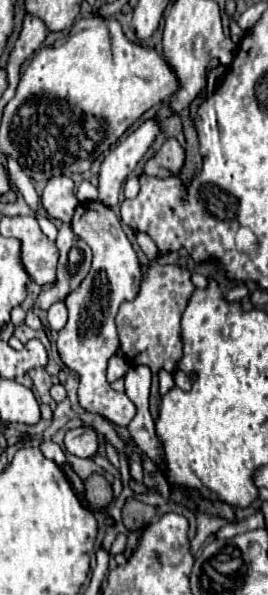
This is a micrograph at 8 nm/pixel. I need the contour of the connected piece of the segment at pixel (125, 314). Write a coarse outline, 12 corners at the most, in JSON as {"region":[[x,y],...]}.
{"region":[[150,264],[137,298],[117,314],[131,364],[167,370],[181,390],[181,314],[195,290],[181,266]]}

